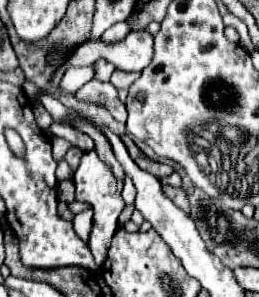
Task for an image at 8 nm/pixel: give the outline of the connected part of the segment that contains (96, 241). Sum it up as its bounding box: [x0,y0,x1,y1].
[73,151,125,266]

